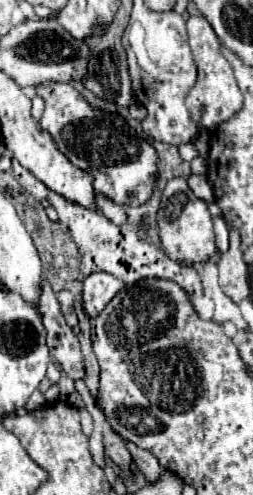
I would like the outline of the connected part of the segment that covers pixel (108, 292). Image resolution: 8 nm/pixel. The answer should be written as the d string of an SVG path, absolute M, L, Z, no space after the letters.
M94 272L84 280L84 310L88 316L98 316L104 306L118 294L122 288L122 280L108 272Z

